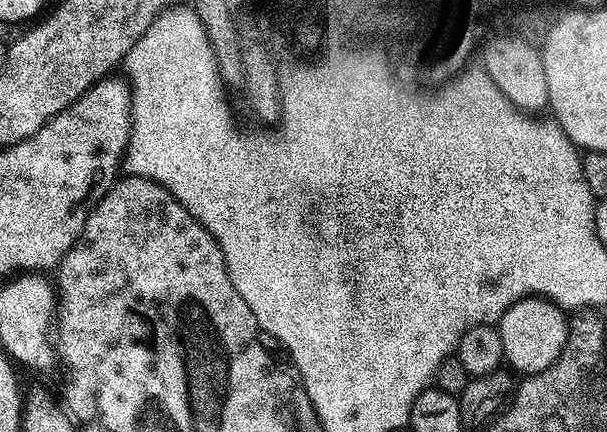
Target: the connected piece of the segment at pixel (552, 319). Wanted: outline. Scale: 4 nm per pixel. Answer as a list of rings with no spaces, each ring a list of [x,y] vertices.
[[[544,296],[520,298],[518,302],[511,304],[511,308],[507,308],[507,312],[503,312],[499,323],[505,362],[521,376],[538,374],[551,368],[551,364],[559,360],[567,344],[570,325],[566,311],[550,302],[548,298]]]

